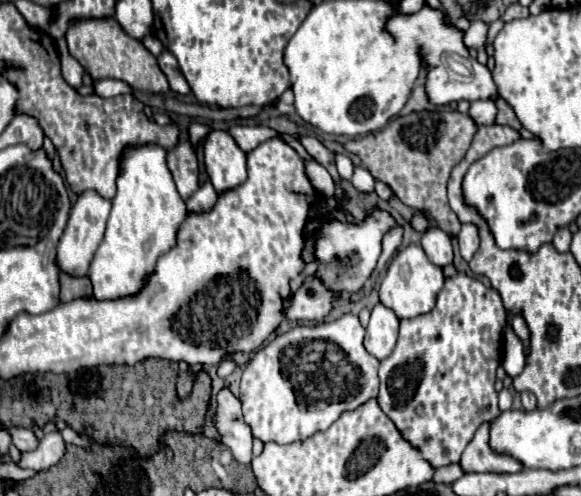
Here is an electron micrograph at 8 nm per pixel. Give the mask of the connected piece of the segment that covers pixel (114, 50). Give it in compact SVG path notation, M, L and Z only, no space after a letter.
M88 18L72 20L66 32L70 54L82 64L84 72L94 80L116 78L128 82L134 90L142 92L168 92L168 80L158 68L156 58L142 46L140 40L128 36L114 18Z

